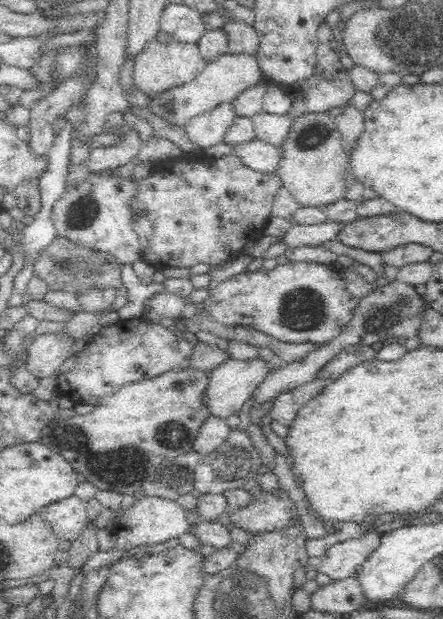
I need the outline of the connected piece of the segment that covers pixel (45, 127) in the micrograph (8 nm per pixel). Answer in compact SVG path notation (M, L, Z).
M65 79L63 85L53 89L42 100L30 105L30 139L27 141L30 152L37 157L46 157L47 151L53 147L55 134L52 123L55 119L63 117L67 110L76 103L80 92L80 81Z

